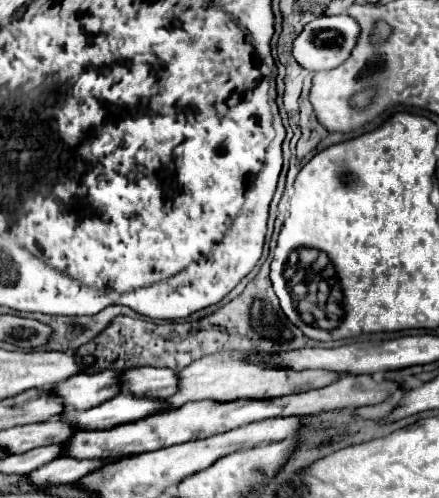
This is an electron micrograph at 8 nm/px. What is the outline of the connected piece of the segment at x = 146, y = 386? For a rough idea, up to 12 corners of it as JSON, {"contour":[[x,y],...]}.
{"contour":[[169,368],[125,370],[125,390],[169,398],[179,390]]}

